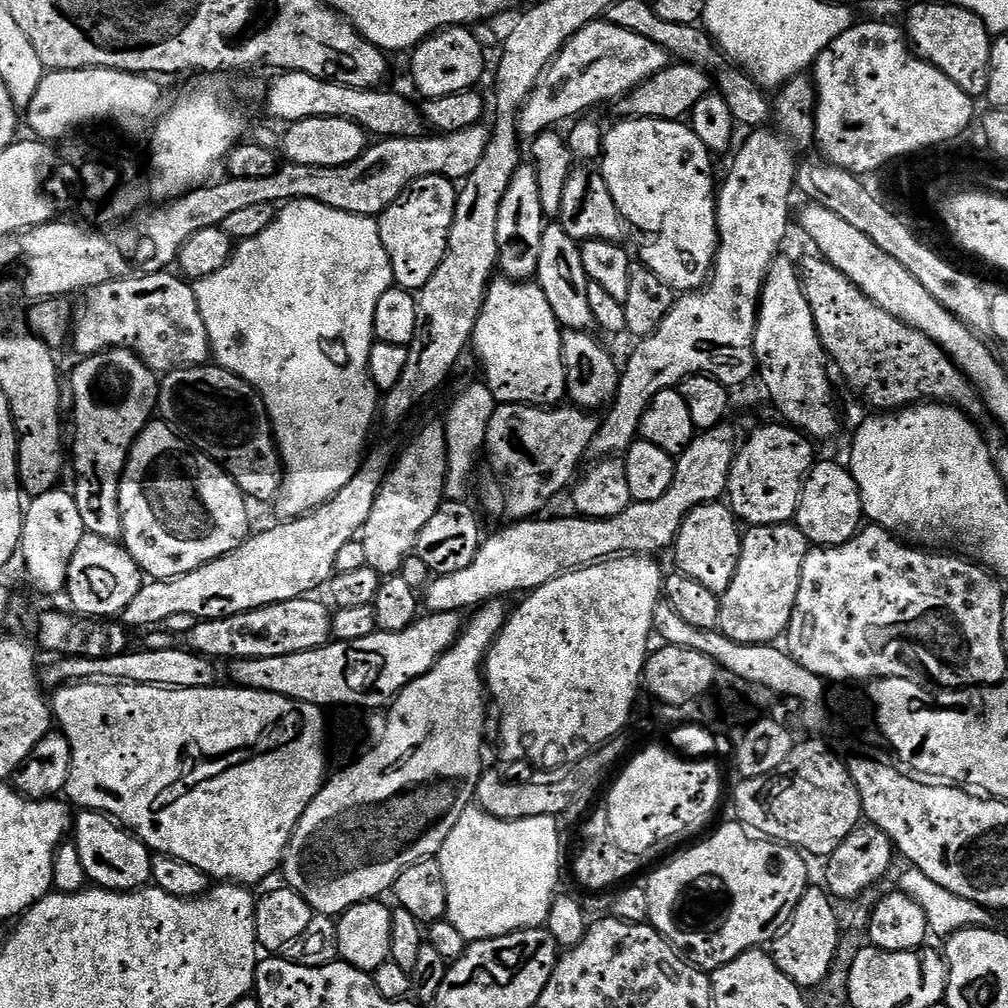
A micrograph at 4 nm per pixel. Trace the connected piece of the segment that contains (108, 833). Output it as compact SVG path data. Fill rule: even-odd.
M84 810L79 815L74 820L74 843L89 881L110 892L134 892L145 887L152 878L153 853L148 845L103 812Z

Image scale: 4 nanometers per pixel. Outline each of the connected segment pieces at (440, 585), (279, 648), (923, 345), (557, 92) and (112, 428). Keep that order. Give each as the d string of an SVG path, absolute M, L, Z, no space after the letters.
M697 438L690 442L688 449L676 460L676 473L674 482L670 482L670 490L662 494L662 498L654 498L654 502L633 503L622 514L605 520L590 520L586 516L571 514L560 516L557 520L544 520L533 518L530 520L517 520L509 523L509 528L496 532L492 537L485 539L480 545L478 554L474 554L474 562L462 570L454 570L454 574L436 576L428 581L422 592L422 600L429 613L434 612L459 612L464 608L475 610L481 604L490 600L508 598L511 592L527 594L542 587L546 582L558 578L564 572L572 572L575 568L582 568L585 564L596 564L599 560L607 560L613 556L625 554L657 554L663 548L671 549L680 533L682 522L688 514L695 510L699 504L711 504L719 501L728 490L728 469L730 456L722 449L716 448L708 452L708 448Z
M316 598L278 602L233 616L201 619L194 626L194 630L187 633L187 647L191 651L199 652L201 656L225 662L250 658L278 658L320 648L329 643L332 634L332 612L327 603L324 605L322 601L312 599Z
M815 258L802 264L804 293L810 302L814 314L816 333L820 335L820 344L824 347L827 359L844 375L844 380L869 404L872 410L899 410L921 402L947 402L960 409L969 417L984 416L986 409L979 392L961 372L960 367L935 344L926 334L917 328L902 323L898 318L886 314L875 302L846 274L842 274L833 264L823 258Z
M604 18L587 24L578 30L578 34L571 36L564 49L549 62L540 83L524 103L518 121L520 135L531 142L543 132L560 126L556 124L563 120L572 122L583 117L587 113L584 111L595 104L604 104L607 100L619 102L669 64L669 53L650 42L650 38L642 38L642 34L622 30L622 26L614 26Z
M107 348L105 352L99 352L93 356L84 356L81 361L81 364L72 372L72 412L76 415L76 441L70 444L70 468L72 464L73 470L76 471L74 495L78 502L78 515L82 518L82 526L87 535L119 541L124 534L122 514L120 513L120 483L124 477L124 467L126 466L128 455L134 446L134 442L140 437L144 427L147 424L153 423L154 417L157 415L160 402L160 380L157 373L146 366L146 362L142 362L130 350L126 350L125 348Z

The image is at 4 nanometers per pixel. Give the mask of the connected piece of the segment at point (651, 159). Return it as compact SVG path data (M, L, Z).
M639 118L621 119L621 124L616 124L612 129L604 132L604 147L602 155L598 161L600 172L606 178L606 186L610 186L610 194L614 198L614 206L618 206L620 217L624 219L629 229L637 228L648 241L644 244L644 256L642 263L648 267L662 282L666 282L677 293L695 292L704 287L712 270L712 263L716 260L716 245L718 237L716 234L716 197L718 195L717 185L712 185L712 160L713 153L709 152L706 146L702 146L702 141L698 139L698 134L680 120L641 120Z

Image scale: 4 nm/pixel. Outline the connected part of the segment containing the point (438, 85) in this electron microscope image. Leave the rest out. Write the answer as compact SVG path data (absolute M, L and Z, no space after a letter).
M468 26L440 29L411 49L410 56L412 56L412 80L424 100L475 89L476 83L484 76L486 53L478 42L475 31Z

